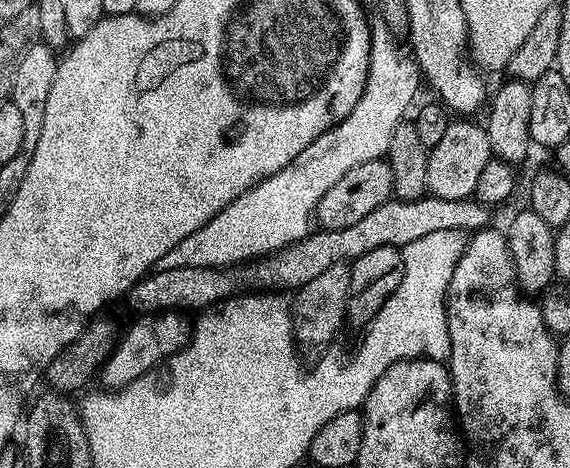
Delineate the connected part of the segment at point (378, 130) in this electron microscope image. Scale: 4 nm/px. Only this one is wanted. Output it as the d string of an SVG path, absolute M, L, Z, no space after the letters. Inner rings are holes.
M381 21L370 23L370 64L359 100L352 113L344 117L330 131L324 132L304 153L300 153L280 173L272 173L264 181L250 187L229 203L216 217L204 224L196 233L184 237L164 256L161 266L196 266L230 269L233 263L245 259L261 260L273 252L281 251L291 243L300 242L312 231L318 202L348 169L360 165L368 157L366 143L385 145L392 141L392 133L403 118L406 106L414 99L420 87L420 72L411 56L398 48L395 32Z

